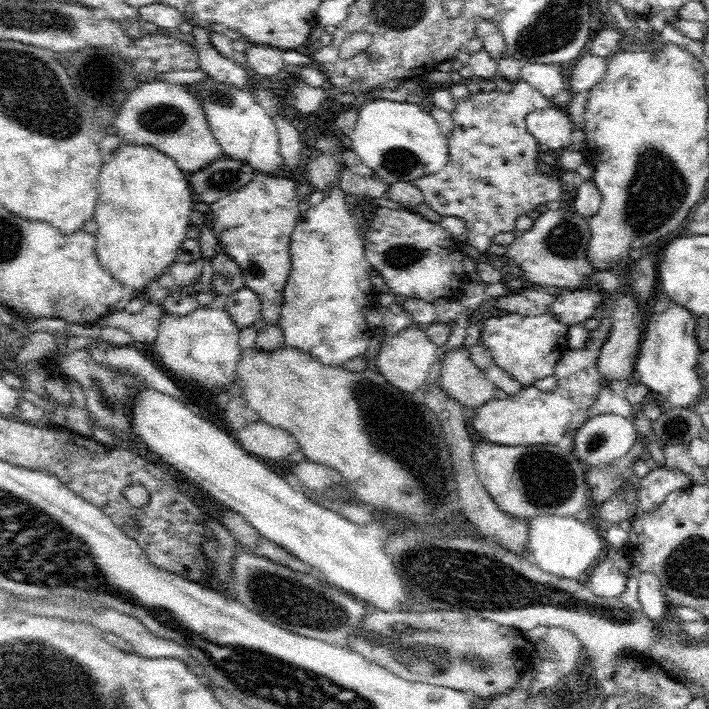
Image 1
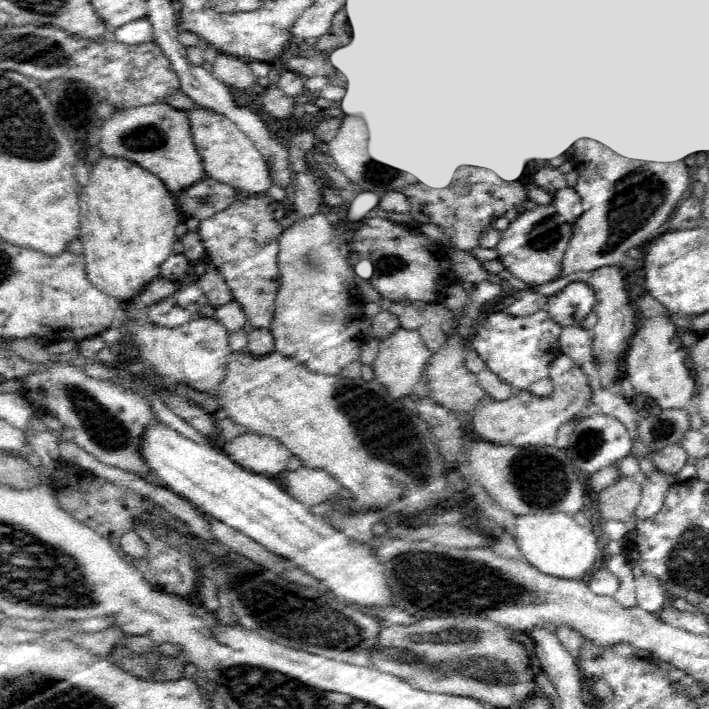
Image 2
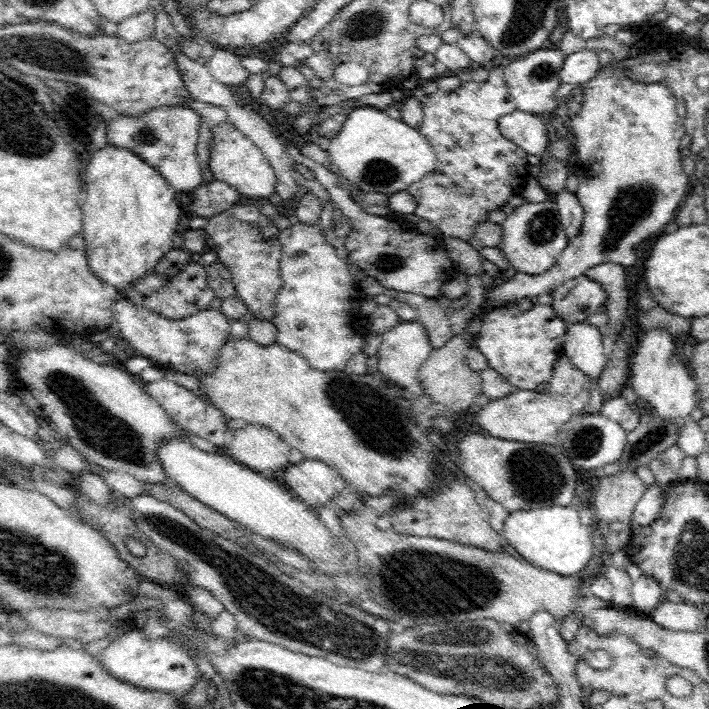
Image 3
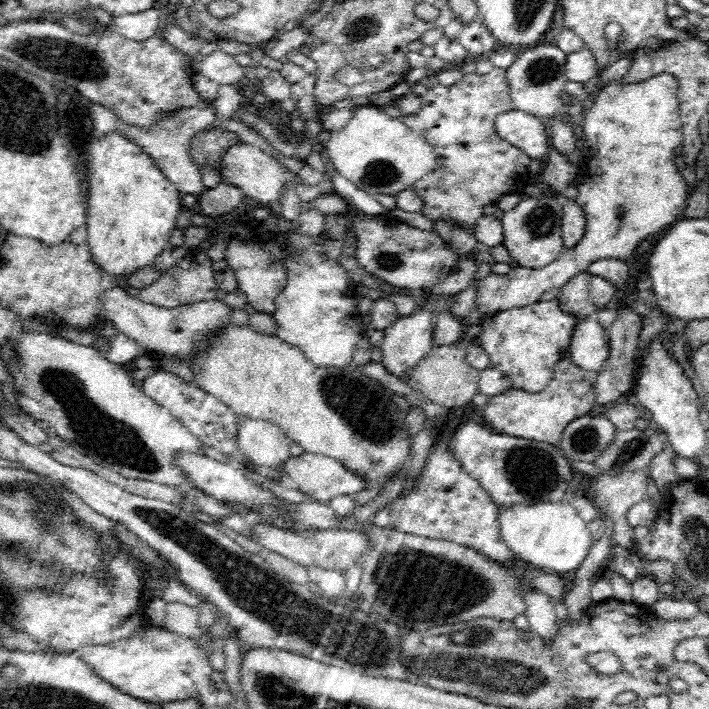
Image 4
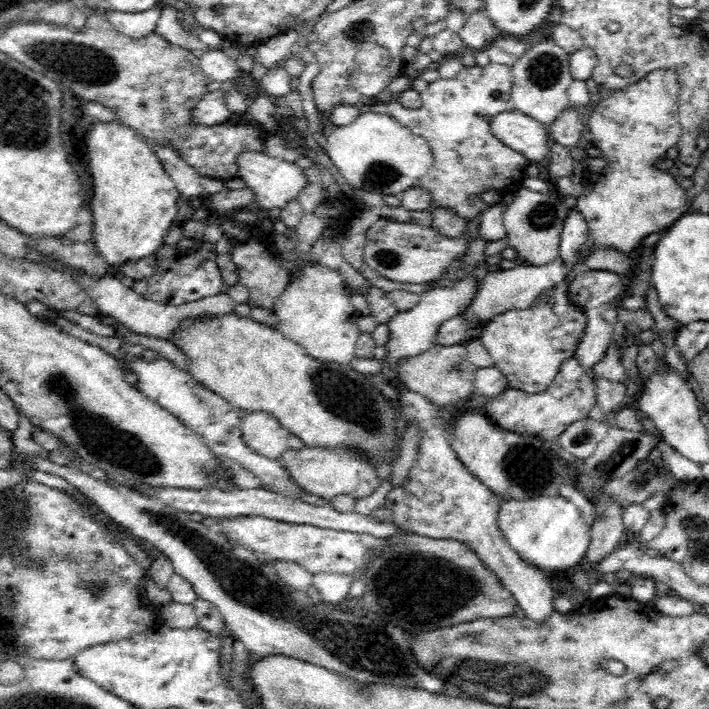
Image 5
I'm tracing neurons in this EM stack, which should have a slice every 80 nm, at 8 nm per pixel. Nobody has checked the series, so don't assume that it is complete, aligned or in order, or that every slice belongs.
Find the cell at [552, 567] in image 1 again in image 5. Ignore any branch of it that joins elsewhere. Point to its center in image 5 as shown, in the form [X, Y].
[550, 532]

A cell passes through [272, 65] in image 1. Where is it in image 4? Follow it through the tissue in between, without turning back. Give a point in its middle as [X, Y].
[220, 67]

